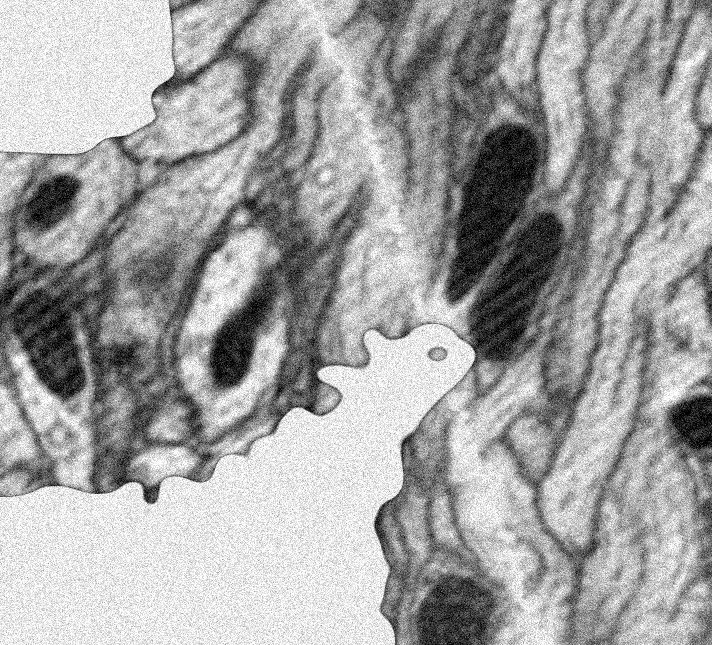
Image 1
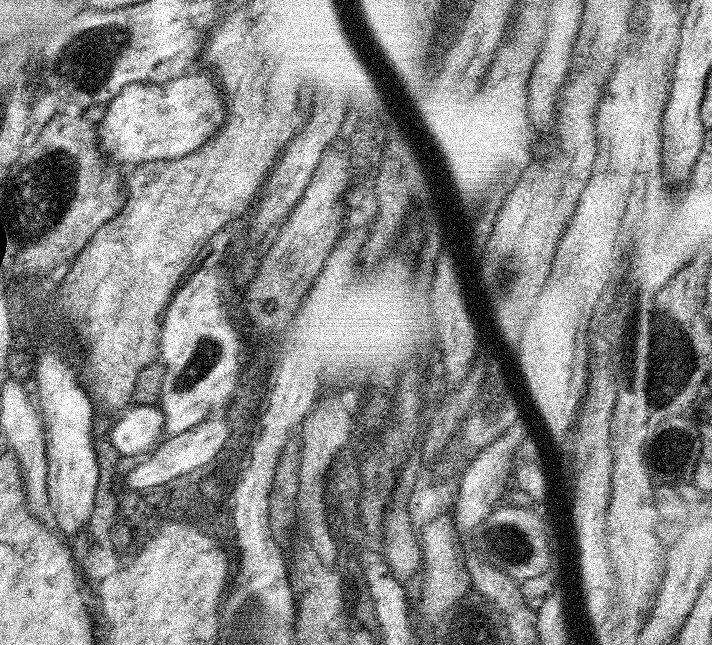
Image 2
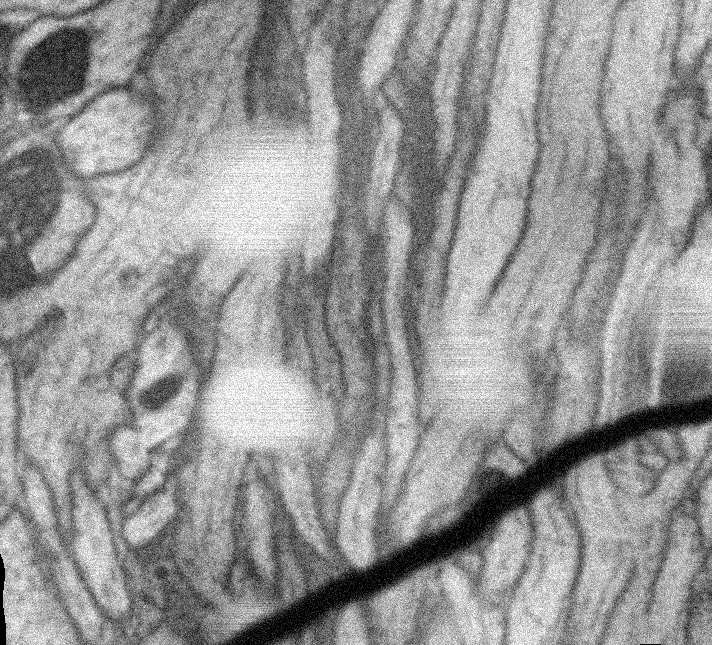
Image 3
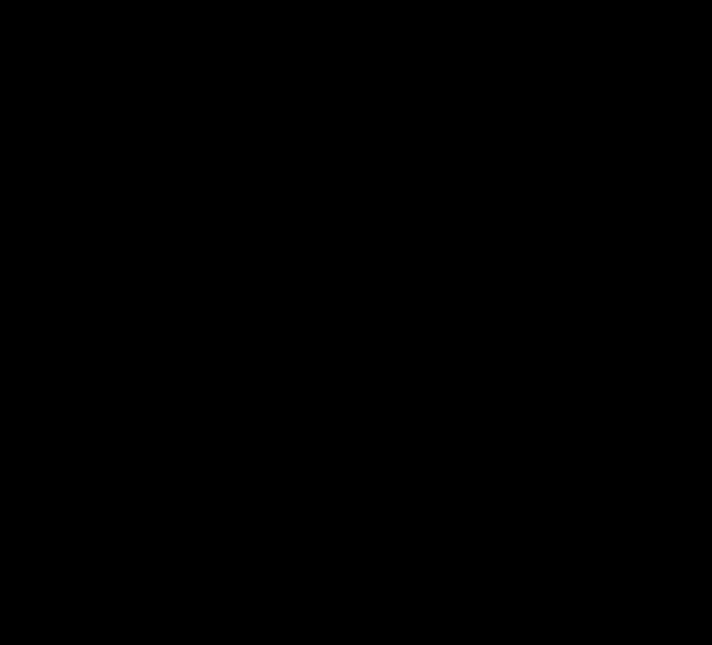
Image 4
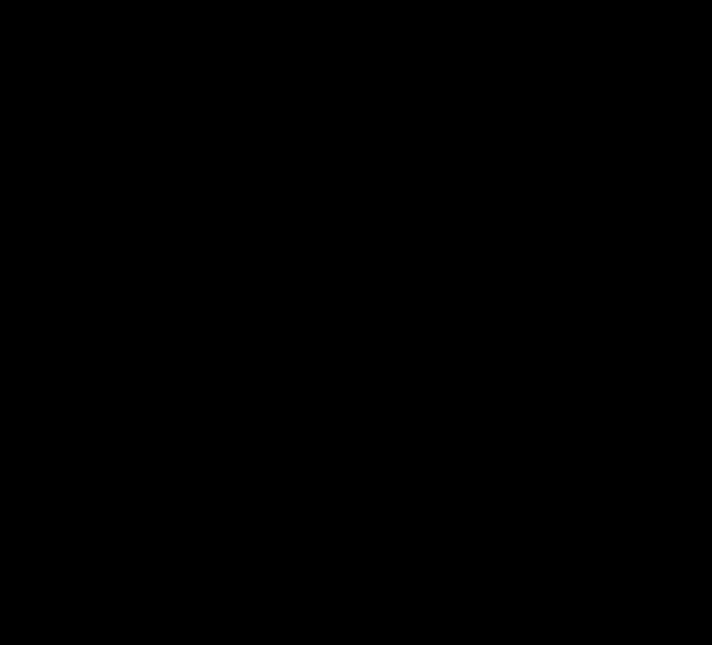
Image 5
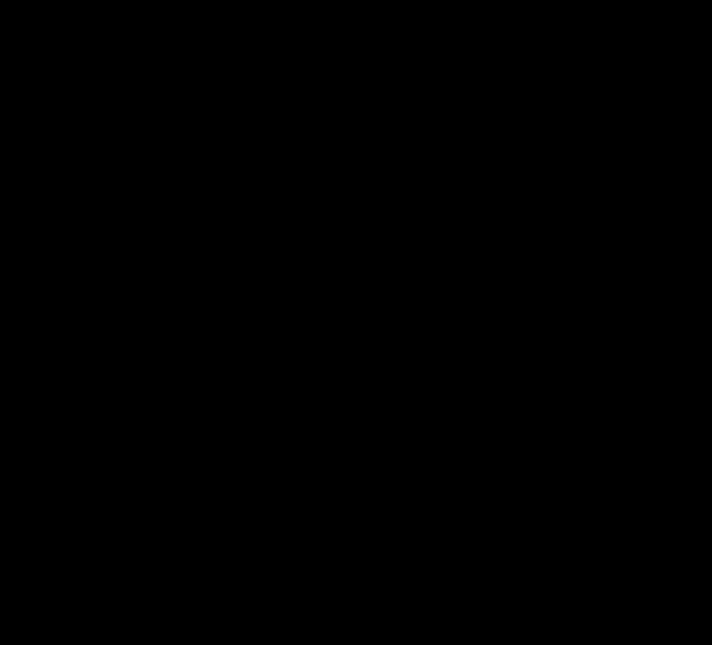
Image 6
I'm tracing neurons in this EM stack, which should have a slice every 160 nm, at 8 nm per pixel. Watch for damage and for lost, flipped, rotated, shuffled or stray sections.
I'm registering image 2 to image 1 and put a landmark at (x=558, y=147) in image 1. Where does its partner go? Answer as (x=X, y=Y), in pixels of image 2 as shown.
(x=539, y=170)

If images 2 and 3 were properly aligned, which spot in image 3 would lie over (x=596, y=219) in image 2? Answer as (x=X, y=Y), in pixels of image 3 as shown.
(x=615, y=210)

